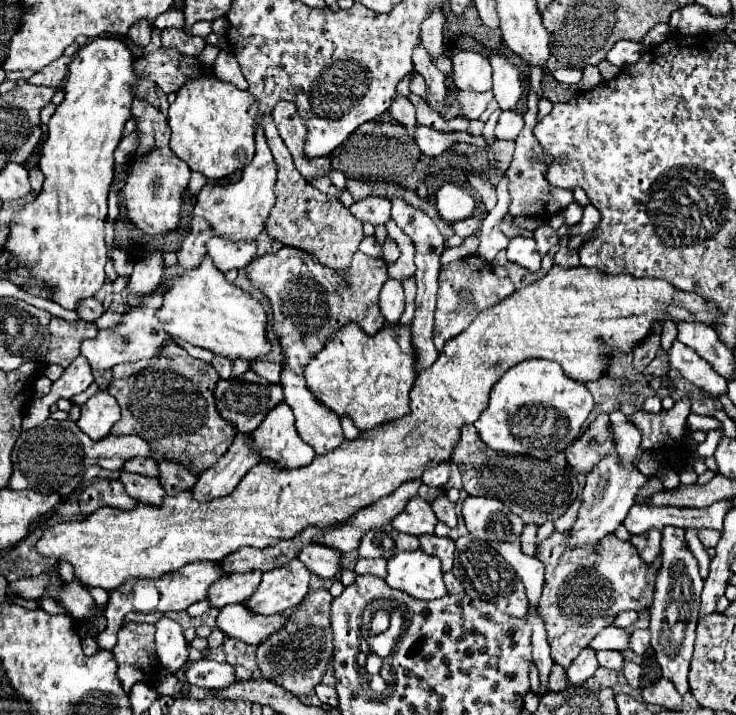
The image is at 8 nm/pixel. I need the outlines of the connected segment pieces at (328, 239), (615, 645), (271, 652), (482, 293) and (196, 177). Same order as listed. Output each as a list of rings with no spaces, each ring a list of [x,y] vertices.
[[[271,117],[263,119],[263,127],[265,127],[265,137],[269,141],[275,163],[279,167],[277,185],[275,185],[277,203],[271,209],[271,215],[267,219],[269,235],[283,245],[297,247],[297,249],[303,249],[303,251],[315,255],[323,265],[343,273],[351,265],[351,257],[365,237],[361,221],[355,215],[351,215],[351,211],[337,197],[329,197],[329,195],[321,193],[311,183],[307,183],[303,179],[303,175],[299,175],[299,171],[293,163],[293,157],[287,151],[283,139],[279,137],[277,127]]]
[[[611,625],[611,627],[605,627],[591,643],[589,647],[595,649],[595,651],[601,651],[601,649],[615,649],[615,651],[623,651],[623,649],[629,649],[629,643],[631,643],[631,633],[623,627],[617,627],[617,625]]]
[[[309,589],[303,603],[287,619],[283,631],[275,631],[271,639],[257,645],[257,667],[267,681],[279,683],[279,687],[293,691],[297,697],[307,697],[313,693],[315,685],[321,683],[333,655],[331,601],[333,595],[327,589]]]
[[[469,255],[469,257],[463,257],[461,261],[453,261],[445,265],[439,273],[439,293],[437,293],[435,329],[433,329],[433,343],[437,351],[441,351],[449,339],[465,331],[483,309],[497,305],[499,301],[509,297],[513,291],[515,291],[515,285],[507,277],[497,277],[493,273],[493,265],[483,261],[477,255]]]
[[[192,171],[187,185],[187,189],[191,192],[191,194],[196,196],[197,193],[205,187],[205,185],[207,185],[207,177],[205,177],[205,175],[199,175],[199,172]]]

